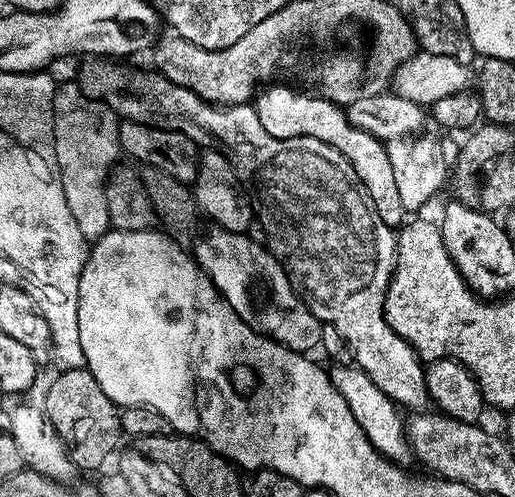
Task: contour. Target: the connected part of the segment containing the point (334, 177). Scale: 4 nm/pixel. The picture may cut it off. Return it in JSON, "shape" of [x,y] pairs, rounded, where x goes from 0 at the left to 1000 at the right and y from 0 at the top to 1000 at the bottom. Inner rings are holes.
{"shape":[[[210,121],[173,125],[179,127],[161,137],[155,159],[161,183],[177,197],[206,207],[235,239],[317,262],[346,262],[388,290],[402,278],[414,278],[429,294],[421,296],[454,328],[464,364],[489,380],[485,406],[495,437],[517,459],[528,509],[555,529],[565,557],[579,563],[581,581],[602,602],[610,636],[623,650],[637,654],[639,648],[676,686],[691,718],[685,720],[689,734],[707,744],[711,757],[734,773],[734,781],[742,781],[748,797],[779,819],[794,817],[794,827],[821,827],[829,819],[823,815],[835,809],[825,769],[825,730],[808,712],[808,702],[773,676],[773,668],[765,668],[765,660],[746,642],[746,592],[753,586],[769,539],[771,465],[751,455],[742,435],[734,435],[726,402],[680,322],[625,282],[524,274],[524,266],[517,266],[501,241],[495,211],[421,213],[388,197],[369,177],[338,169],[309,145],[254,149],[249,141],[231,141],[223,127]]]}

